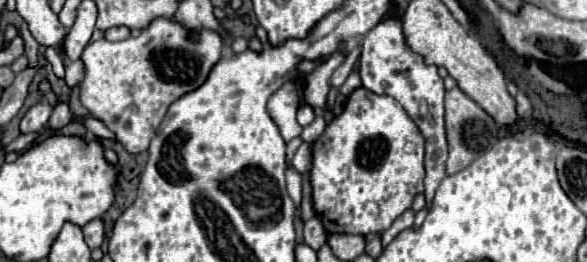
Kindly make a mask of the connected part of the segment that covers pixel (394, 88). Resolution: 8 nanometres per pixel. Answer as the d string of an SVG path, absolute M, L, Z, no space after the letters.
M398 19L378 23L372 31L368 31L362 55L360 55L360 77L362 85L376 93L376 95L390 95L394 97L406 113L412 117L416 127L420 129L424 141L426 141L426 177L424 177L424 195L428 207L432 205L432 195L436 193L440 181L446 175L446 159L448 159L448 145L446 145L446 131L444 131L444 83L438 75L438 69L432 65L426 65L420 55L410 51L404 41L402 23Z

